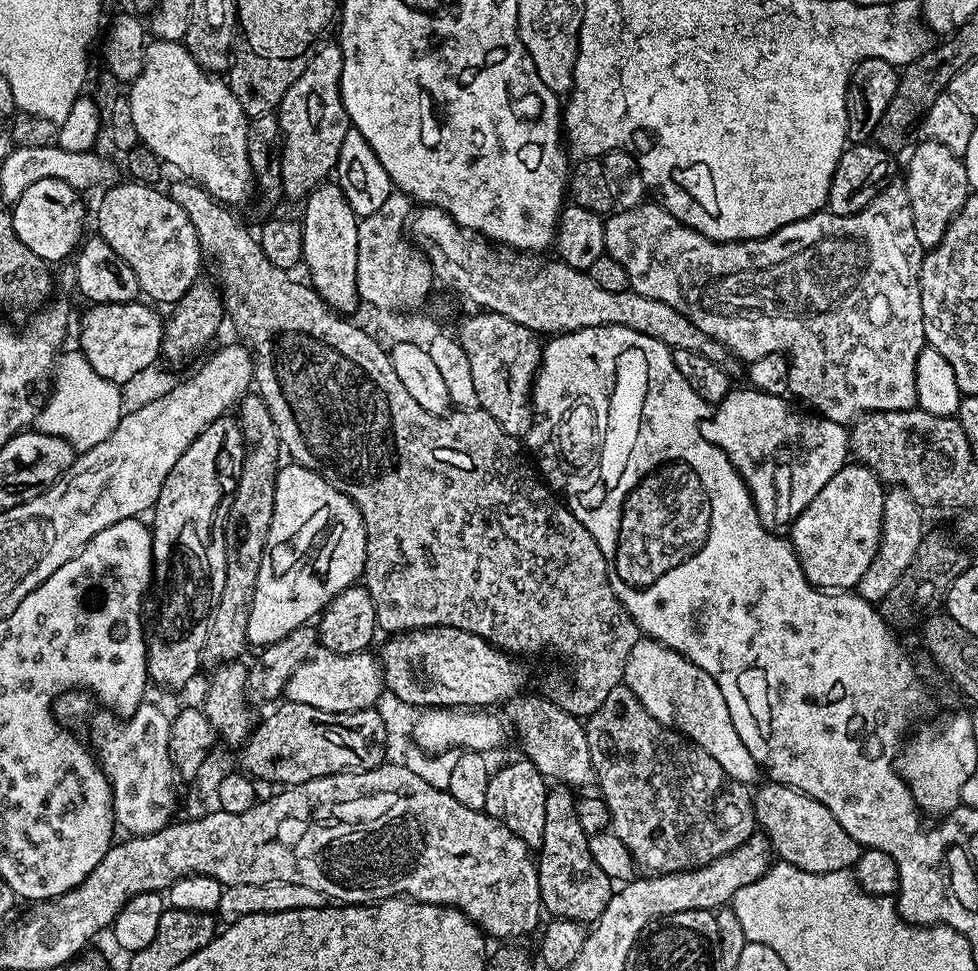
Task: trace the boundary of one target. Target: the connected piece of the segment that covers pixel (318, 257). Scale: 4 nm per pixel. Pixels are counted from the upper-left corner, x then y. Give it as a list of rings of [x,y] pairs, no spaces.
[[[325,182],[308,193],[303,201],[302,219],[303,267],[308,267],[307,279],[324,303],[337,314],[352,314],[361,303],[356,292],[358,278],[358,226],[360,220],[350,210],[350,202],[342,194],[339,184]]]

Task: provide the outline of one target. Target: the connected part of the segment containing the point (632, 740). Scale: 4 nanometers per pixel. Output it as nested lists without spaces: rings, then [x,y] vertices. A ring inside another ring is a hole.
[[[623,682],[614,690],[610,690],[610,694],[606,694],[606,702],[602,702],[602,706],[598,706],[598,710],[594,710],[594,714],[587,717],[584,733],[588,739],[590,758],[596,771],[598,792],[599,795],[603,796],[608,807],[608,813],[612,818],[610,830],[615,836],[622,838],[622,846],[626,846],[626,850],[630,850],[632,861],[636,864],[637,869],[653,876],[665,876],[671,872],[685,872],[688,868],[701,868],[703,864],[709,864],[719,856],[733,852],[735,848],[742,846],[757,831],[754,796],[749,785],[734,782],[734,778],[730,778],[726,774],[726,770],[722,770],[722,766],[718,766],[718,762],[714,762],[714,758],[710,758],[710,754],[706,754],[706,750],[702,750],[692,740],[681,736],[675,728],[668,728],[650,714],[646,714],[642,702],[638,702],[638,698],[634,698],[632,691]]]

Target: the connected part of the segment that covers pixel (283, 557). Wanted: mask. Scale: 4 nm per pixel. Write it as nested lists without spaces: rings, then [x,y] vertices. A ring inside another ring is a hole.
[[[288,462],[279,469],[274,486],[273,517],[270,518],[268,540],[258,570],[254,600],[250,605],[249,645],[273,644],[298,626],[315,621],[332,599],[364,575],[366,558],[366,526],[360,507],[324,476],[311,472],[298,463]]]

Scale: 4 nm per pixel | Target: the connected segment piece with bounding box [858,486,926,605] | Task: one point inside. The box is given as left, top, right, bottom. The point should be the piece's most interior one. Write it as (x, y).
(902, 527)

